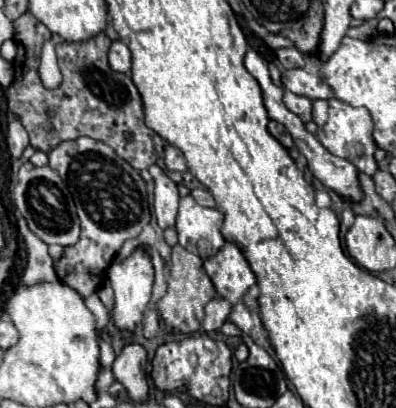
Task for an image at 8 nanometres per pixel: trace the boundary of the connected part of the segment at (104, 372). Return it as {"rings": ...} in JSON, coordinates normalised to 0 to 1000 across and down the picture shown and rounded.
{"rings":[[[280,900],[258,902],[247,917],[247,929],[242,934],[242,953],[253,958],[268,958],[290,936],[293,929],[285,922]]]}

